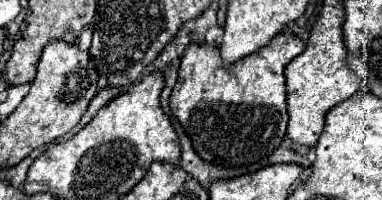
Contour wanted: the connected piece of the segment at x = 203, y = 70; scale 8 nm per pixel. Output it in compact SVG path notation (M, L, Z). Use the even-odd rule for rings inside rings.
M281 32L277 40L271 40L267 46L263 46L249 58L243 58L241 62L237 62L237 66L227 66L227 68L221 66L217 46L197 44L185 50L185 56L179 68L179 78L171 92L171 112L183 124L183 130L189 136L197 156L203 162L221 168L223 178L237 178L237 176L243 176L245 172L255 170L255 164L259 164L263 158L273 154L275 148L279 148L287 132L283 70L303 50L305 50L305 44L295 34L289 34L289 32Z

